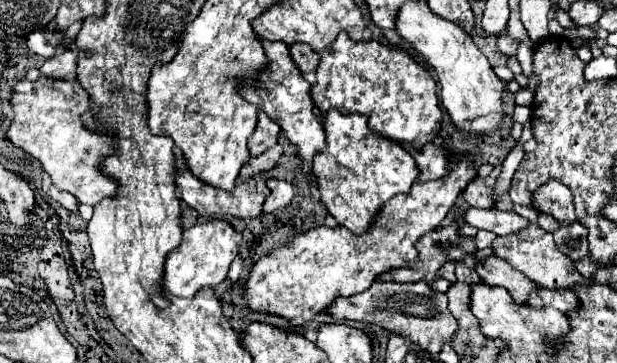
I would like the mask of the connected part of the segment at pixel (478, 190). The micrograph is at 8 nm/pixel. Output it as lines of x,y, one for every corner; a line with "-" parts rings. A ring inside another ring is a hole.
475,178
463,190
463,198
473,208
493,208
493,198
491,198
493,190
495,190
493,184
489,184
481,178

